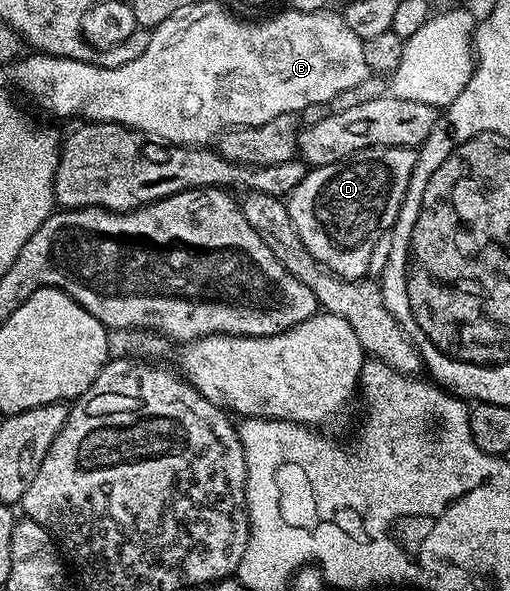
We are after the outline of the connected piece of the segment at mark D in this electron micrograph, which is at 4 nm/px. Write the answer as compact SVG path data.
M369 147L363 151L355 151L353 155L349 155L346 159L336 161L332 165L324 165L323 167L310 167L306 172L304 181L300 181L300 185L296 185L296 189L291 191L285 200L288 213L292 217L292 225L296 225L296 233L300 233L300 239L304 241L304 247L312 253L312 257L316 257L316 261L320 261L320 265L324 265L330 271L335 271L342 279L360 279L367 274L366 271L370 267L370 262L374 259L374 250L378 247L378 242L383 242L384 236L397 224L398 214L404 205L404 199L408 193L408 187L412 181L412 175L416 169L419 152L413 147Z

